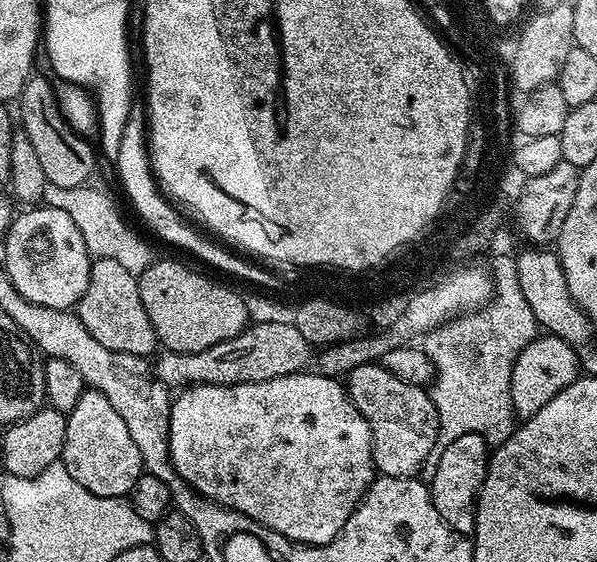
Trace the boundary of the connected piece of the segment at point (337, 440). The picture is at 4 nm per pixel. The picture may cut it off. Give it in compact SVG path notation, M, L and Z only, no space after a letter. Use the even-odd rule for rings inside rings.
M303 370L290 376L272 378L270 381L258 381L251 384L206 385L196 384L181 389L173 397L170 405L170 461L174 469L202 496L215 500L225 508L236 510L266 528L276 530L276 534L284 534L284 538L295 544L313 546L332 542L340 534L344 522L358 507L358 502L370 487L376 476L374 455L372 454L372 434L368 422L356 410L356 406L341 383L333 376L319 376L313 370Z

